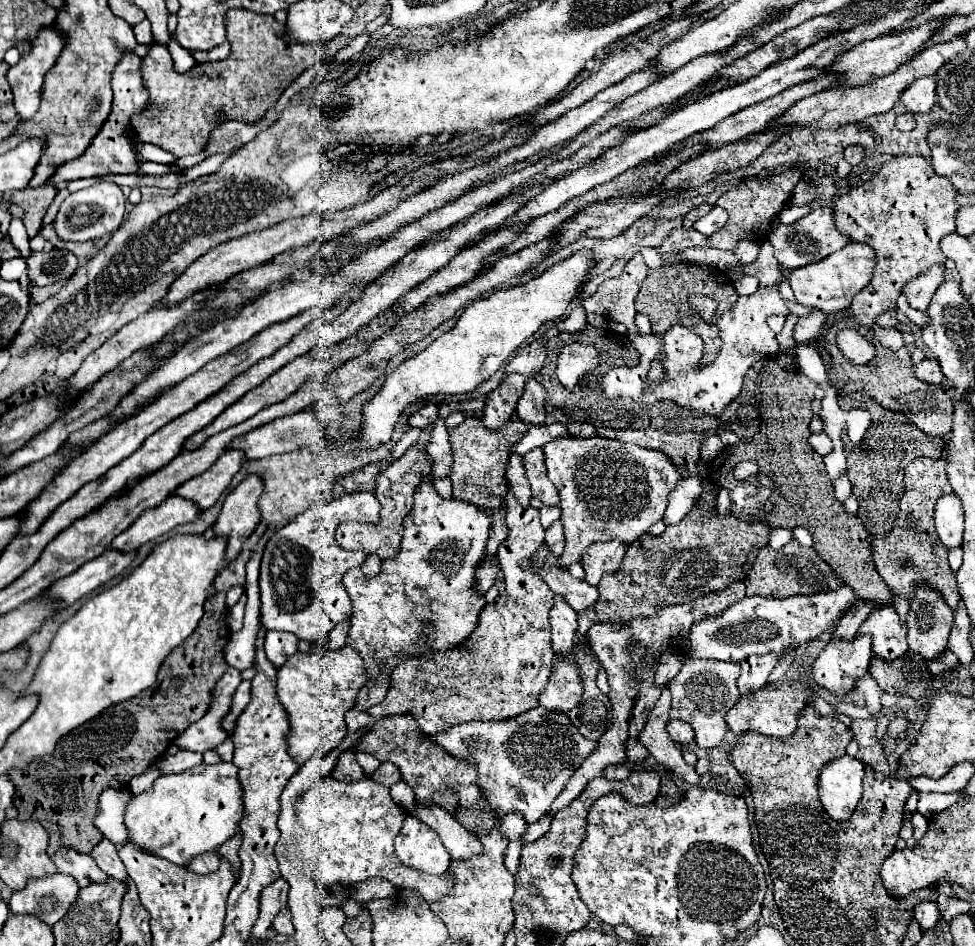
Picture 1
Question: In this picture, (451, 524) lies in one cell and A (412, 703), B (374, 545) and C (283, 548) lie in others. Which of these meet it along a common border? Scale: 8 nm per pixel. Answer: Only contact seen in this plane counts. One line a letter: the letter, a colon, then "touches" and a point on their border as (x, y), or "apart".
A: touches (471, 631)
B: touches (403, 525)
C: touches (346, 588)

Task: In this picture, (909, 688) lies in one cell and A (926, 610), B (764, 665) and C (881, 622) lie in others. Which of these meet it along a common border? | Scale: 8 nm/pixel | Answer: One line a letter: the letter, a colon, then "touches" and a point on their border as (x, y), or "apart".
A: touches (918, 654)
B: apart
C: touches (890, 660)

